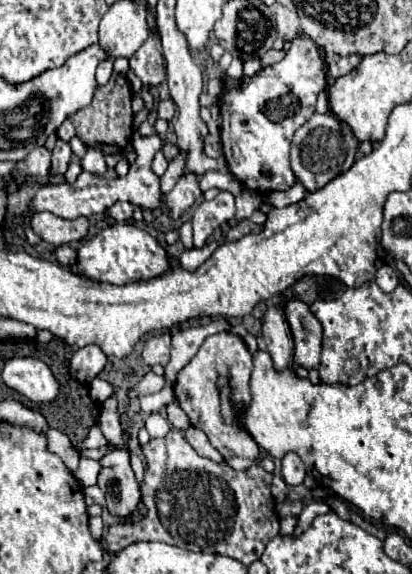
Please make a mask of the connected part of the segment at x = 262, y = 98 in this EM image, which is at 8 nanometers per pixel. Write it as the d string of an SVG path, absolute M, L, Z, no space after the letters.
M310 37L292 39L292 47L286 51L284 59L260 69L252 77L244 77L236 87L226 89L220 97L220 115L222 115L222 147L228 161L230 173L250 191L268 193L268 191L286 191L296 183L296 177L290 169L290 141L294 131L308 121L316 111L316 97L326 87L326 69L320 57L316 43Z

